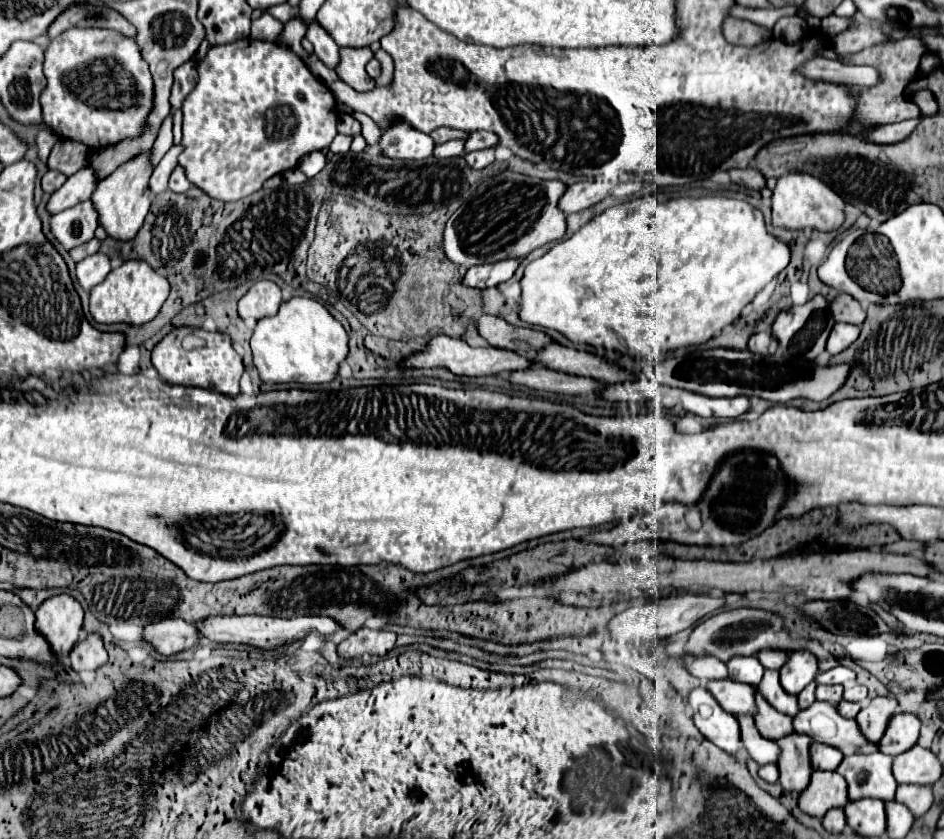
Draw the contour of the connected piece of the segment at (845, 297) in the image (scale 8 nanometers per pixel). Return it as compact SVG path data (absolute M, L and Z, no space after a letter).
M839 294L829 304L829 310L831 310L835 322L845 322L845 324L857 324L859 326L865 320L865 310L849 294Z

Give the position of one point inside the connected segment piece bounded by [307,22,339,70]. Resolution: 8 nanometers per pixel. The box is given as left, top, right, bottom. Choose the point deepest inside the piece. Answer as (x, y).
(326, 50)

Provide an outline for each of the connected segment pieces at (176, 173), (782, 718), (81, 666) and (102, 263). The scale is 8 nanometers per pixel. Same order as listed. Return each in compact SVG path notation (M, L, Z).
M175 166L173 172L171 172L171 178L169 178L169 190L181 194L181 192L185 192L187 188L191 188L191 184L187 182L187 178L185 178L185 174L183 174L183 168L181 168L181 166Z
M755 688L755 704L757 704L757 714L753 716L753 720L755 720L755 726L757 726L759 734L763 734L763 738L777 740L777 738L783 738L783 736L787 736L787 734L793 732L791 718L787 714L777 712L761 696L761 692L757 688Z
M91 634L91 636L87 636L85 642L79 642L75 646L69 660L71 660L71 668L75 672L97 670L107 662L107 650L103 648L101 638L97 634Z
M93 254L77 264L75 276L77 276L81 288L89 292L93 286L97 286L105 280L109 270L111 270L111 262L107 262L107 258L103 258L103 254Z

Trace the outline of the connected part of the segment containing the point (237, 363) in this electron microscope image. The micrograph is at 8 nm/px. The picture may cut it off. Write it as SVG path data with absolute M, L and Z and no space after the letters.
M179 330L169 332L153 350L151 360L153 360L155 370L169 384L207 388L207 390L213 390L213 392L219 392L219 394L237 396L239 394L239 380L241 380L241 374L243 374L243 360L233 350L231 338L227 334L221 334L221 332L197 330L197 334L205 338L205 348L189 352L181 346Z

